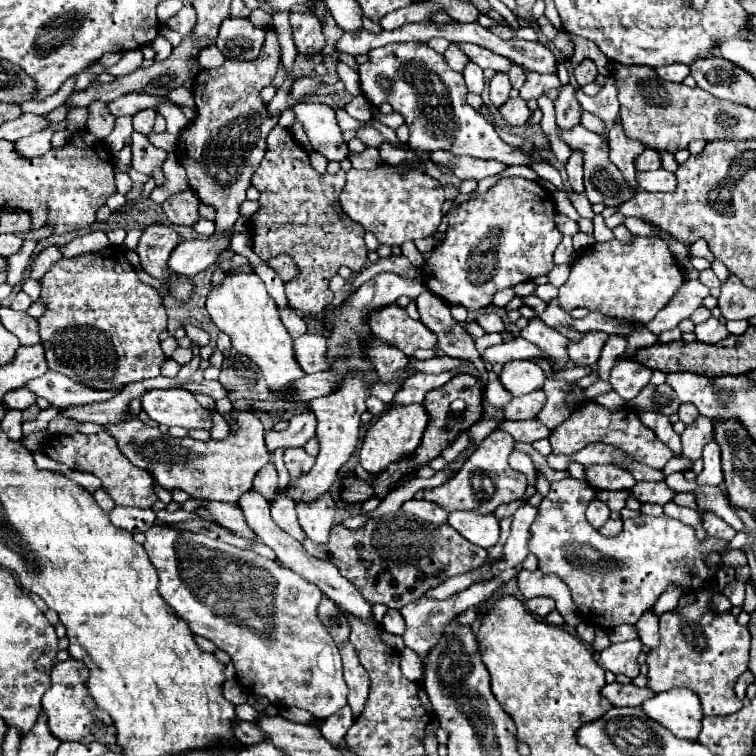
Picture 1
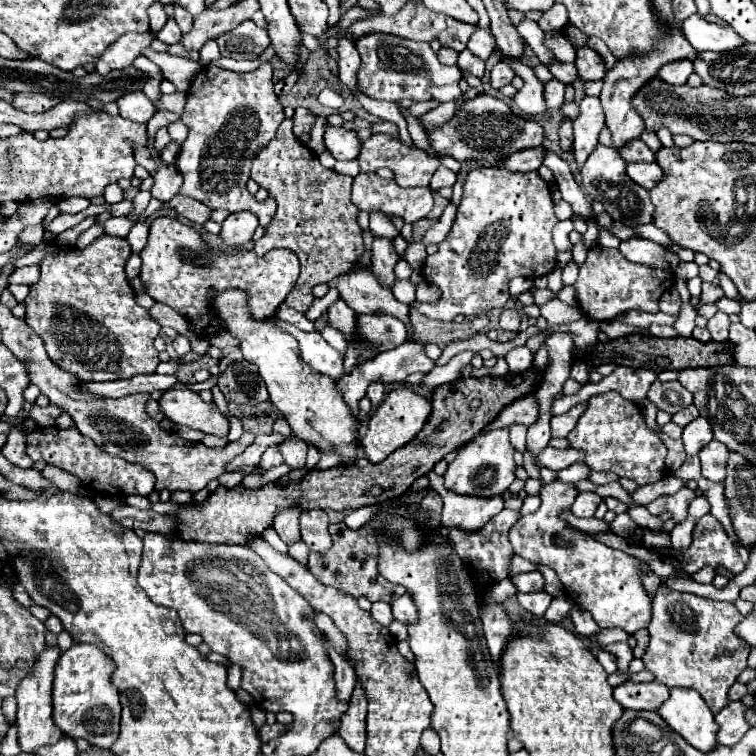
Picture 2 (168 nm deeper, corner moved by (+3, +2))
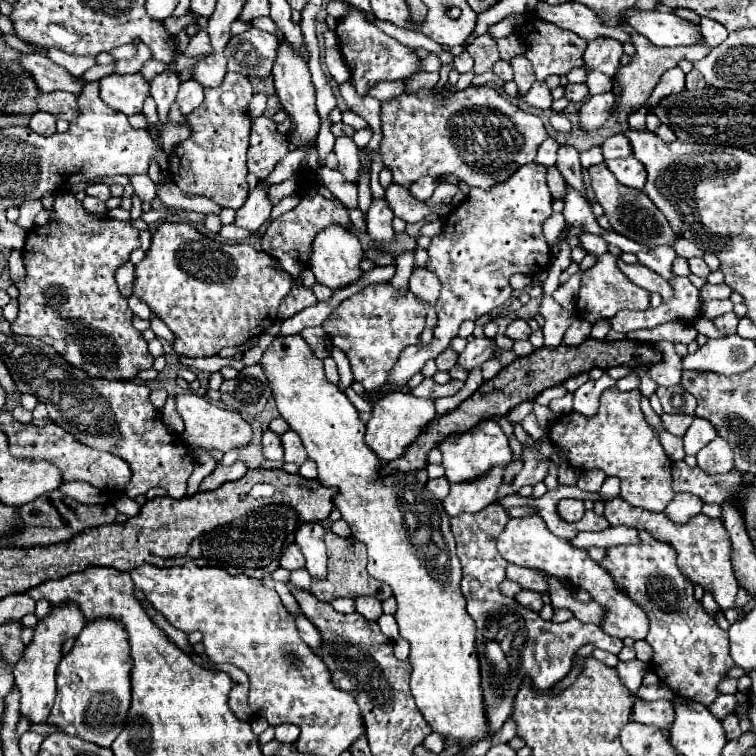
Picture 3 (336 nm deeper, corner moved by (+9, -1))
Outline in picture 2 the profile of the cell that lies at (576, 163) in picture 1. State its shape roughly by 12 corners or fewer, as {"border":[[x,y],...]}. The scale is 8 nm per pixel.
{"border":[[585,97],[573,121],[571,153],[587,161],[605,127],[599,97]]}

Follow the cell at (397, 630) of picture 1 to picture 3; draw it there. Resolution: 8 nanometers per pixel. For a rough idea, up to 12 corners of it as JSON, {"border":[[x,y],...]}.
{"border":[[357,596],[355,610],[367,620],[379,620],[381,600]]}

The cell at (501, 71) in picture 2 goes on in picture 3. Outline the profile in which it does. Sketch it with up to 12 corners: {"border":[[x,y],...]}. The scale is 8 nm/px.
{"border":[[505,60],[495,62],[493,72],[503,80],[513,80],[513,68]]}

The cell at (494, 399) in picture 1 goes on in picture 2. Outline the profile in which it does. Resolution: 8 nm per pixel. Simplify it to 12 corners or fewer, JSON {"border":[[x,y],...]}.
{"border":[[499,357],[495,367],[474,368],[470,376],[505,377],[507,363]]}

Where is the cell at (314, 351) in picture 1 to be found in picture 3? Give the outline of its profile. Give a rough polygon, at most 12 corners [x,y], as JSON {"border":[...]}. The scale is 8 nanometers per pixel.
{"border":[[329,358],[323,360],[325,364],[325,378],[331,384],[339,382],[337,364]]}

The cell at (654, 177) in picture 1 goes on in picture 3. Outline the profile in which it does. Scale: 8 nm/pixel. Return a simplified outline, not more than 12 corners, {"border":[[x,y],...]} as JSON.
{"border":[[635,156],[605,160],[623,186],[643,190],[647,174]]}

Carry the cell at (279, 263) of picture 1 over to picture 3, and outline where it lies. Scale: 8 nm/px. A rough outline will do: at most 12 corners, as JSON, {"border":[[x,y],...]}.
{"border":[[165,222],[135,296],[189,358],[277,322],[291,276]]}

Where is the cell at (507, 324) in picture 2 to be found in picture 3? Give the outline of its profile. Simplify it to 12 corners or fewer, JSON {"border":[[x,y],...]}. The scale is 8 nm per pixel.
{"border":[[513,320],[507,326],[511,340],[527,340],[531,326],[525,320]]}

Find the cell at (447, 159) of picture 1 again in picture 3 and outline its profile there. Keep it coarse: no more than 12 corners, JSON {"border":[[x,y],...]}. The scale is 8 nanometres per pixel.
{"border":[[547,138],[537,152],[535,162],[553,166],[559,142]]}

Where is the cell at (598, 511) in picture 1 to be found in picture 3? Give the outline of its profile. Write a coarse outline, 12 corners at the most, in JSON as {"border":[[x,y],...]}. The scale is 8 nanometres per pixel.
{"border":[[571,498],[557,502],[557,512],[567,522],[581,520],[585,506]]}

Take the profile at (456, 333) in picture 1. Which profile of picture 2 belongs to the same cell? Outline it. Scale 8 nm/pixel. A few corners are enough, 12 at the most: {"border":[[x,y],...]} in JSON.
{"border":[[427,281],[417,285],[419,303],[437,303],[439,287]]}

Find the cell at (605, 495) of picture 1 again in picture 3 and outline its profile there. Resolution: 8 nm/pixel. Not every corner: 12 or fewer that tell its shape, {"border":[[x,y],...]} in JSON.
{"border":[[605,502],[611,526],[647,530],[671,544],[679,570],[733,608],[739,586],[721,520],[665,514]]}

